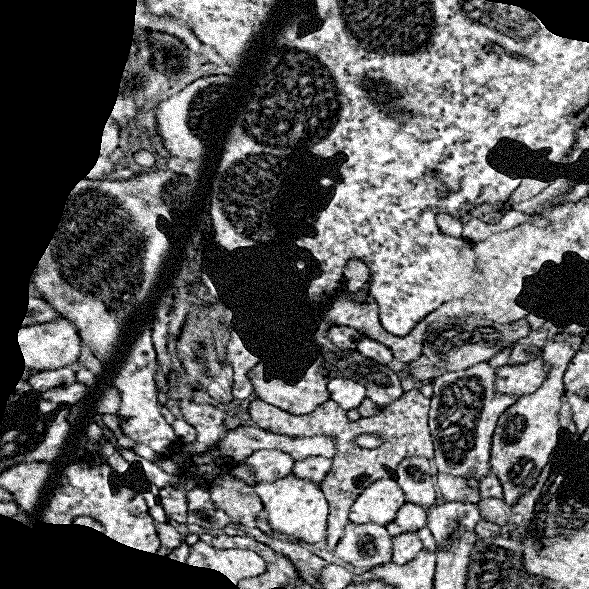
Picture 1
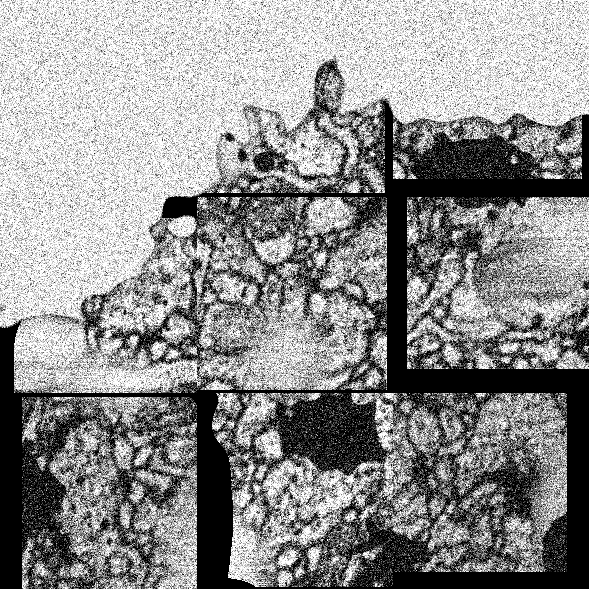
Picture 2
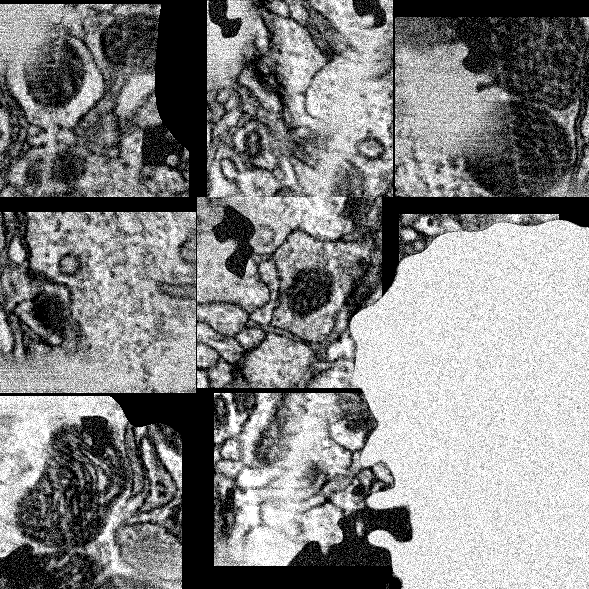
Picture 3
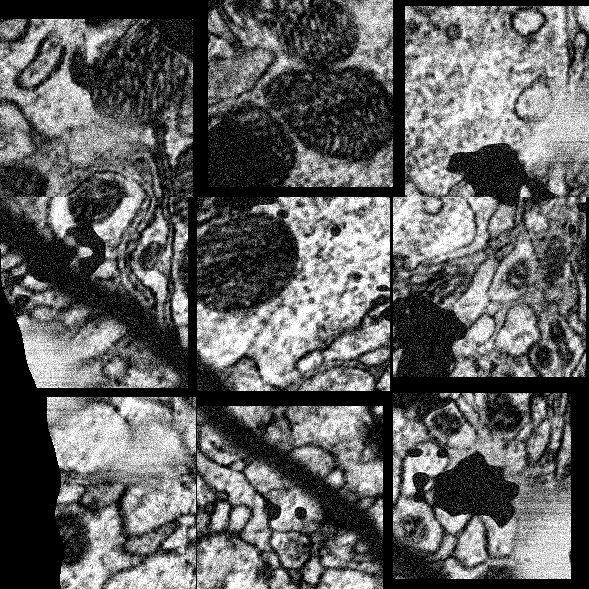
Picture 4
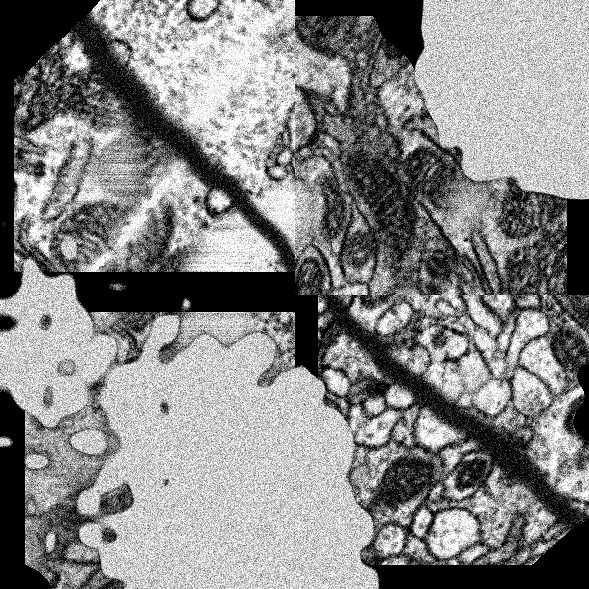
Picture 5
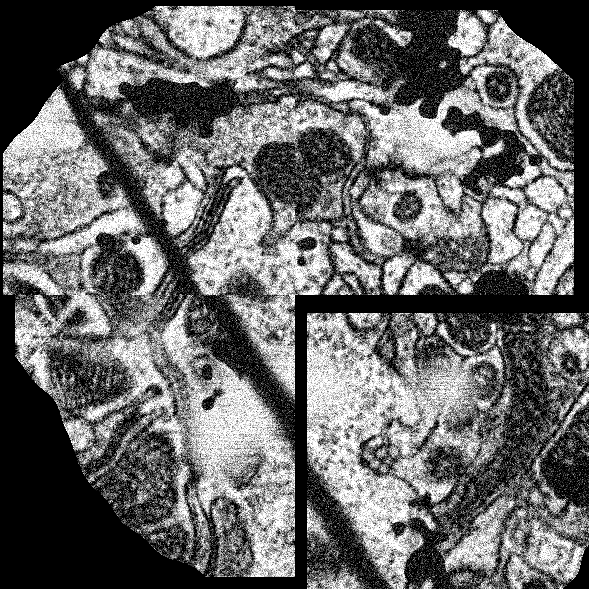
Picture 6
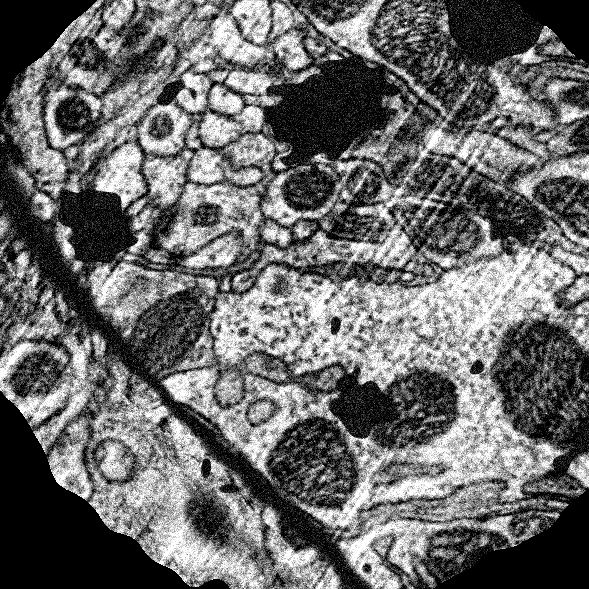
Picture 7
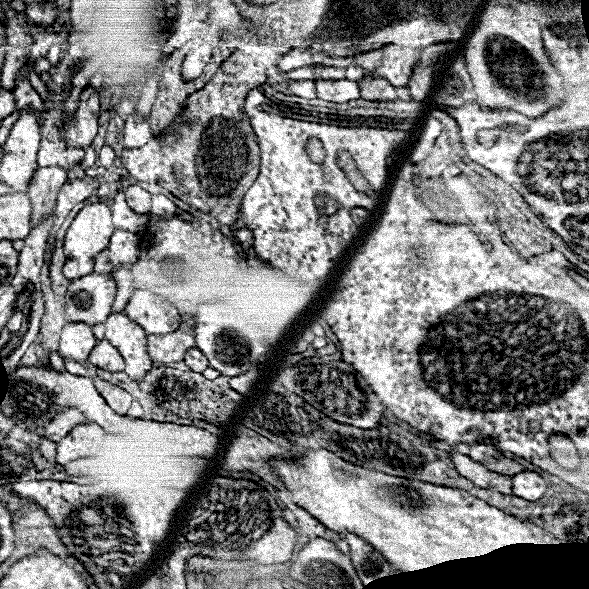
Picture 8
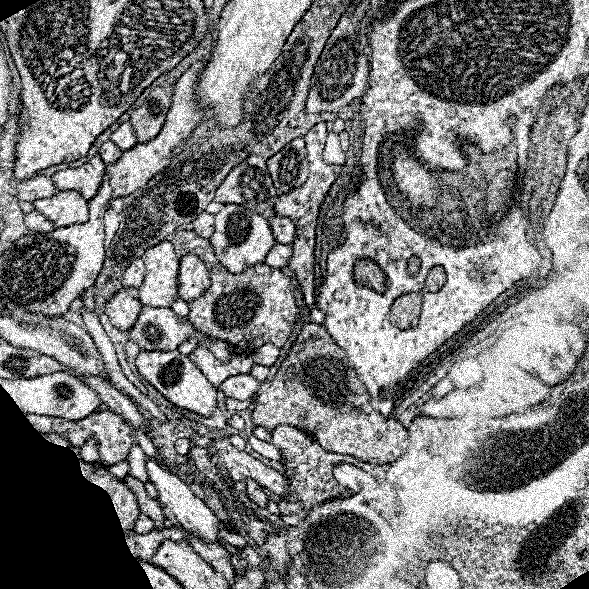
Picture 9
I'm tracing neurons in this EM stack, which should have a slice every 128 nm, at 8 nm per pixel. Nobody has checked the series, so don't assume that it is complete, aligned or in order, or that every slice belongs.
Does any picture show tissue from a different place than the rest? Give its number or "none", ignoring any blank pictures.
2

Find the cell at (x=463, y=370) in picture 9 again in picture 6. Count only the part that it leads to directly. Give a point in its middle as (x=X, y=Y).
(x=181, y=207)

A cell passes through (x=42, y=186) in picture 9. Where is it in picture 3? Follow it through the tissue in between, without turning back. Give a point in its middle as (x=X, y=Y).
(x=255, y=478)

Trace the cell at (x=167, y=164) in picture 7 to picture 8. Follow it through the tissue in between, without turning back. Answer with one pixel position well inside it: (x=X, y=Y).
(x=123, y=245)

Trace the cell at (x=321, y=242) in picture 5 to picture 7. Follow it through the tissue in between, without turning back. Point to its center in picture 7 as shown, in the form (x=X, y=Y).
(x=449, y=236)

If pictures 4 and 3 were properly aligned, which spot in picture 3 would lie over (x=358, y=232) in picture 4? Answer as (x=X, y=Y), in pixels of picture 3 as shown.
(x=404, y=124)

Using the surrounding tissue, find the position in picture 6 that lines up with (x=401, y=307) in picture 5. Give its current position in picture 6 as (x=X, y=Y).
(x=462, y=287)

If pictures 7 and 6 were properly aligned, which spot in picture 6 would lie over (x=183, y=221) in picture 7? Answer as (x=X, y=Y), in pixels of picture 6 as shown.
(x=399, y=192)

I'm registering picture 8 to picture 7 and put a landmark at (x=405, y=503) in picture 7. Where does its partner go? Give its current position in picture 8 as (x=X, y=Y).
(x=478, y=171)

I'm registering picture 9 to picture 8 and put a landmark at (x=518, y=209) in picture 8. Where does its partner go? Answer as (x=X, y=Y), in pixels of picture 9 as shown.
(x=572, y=152)

